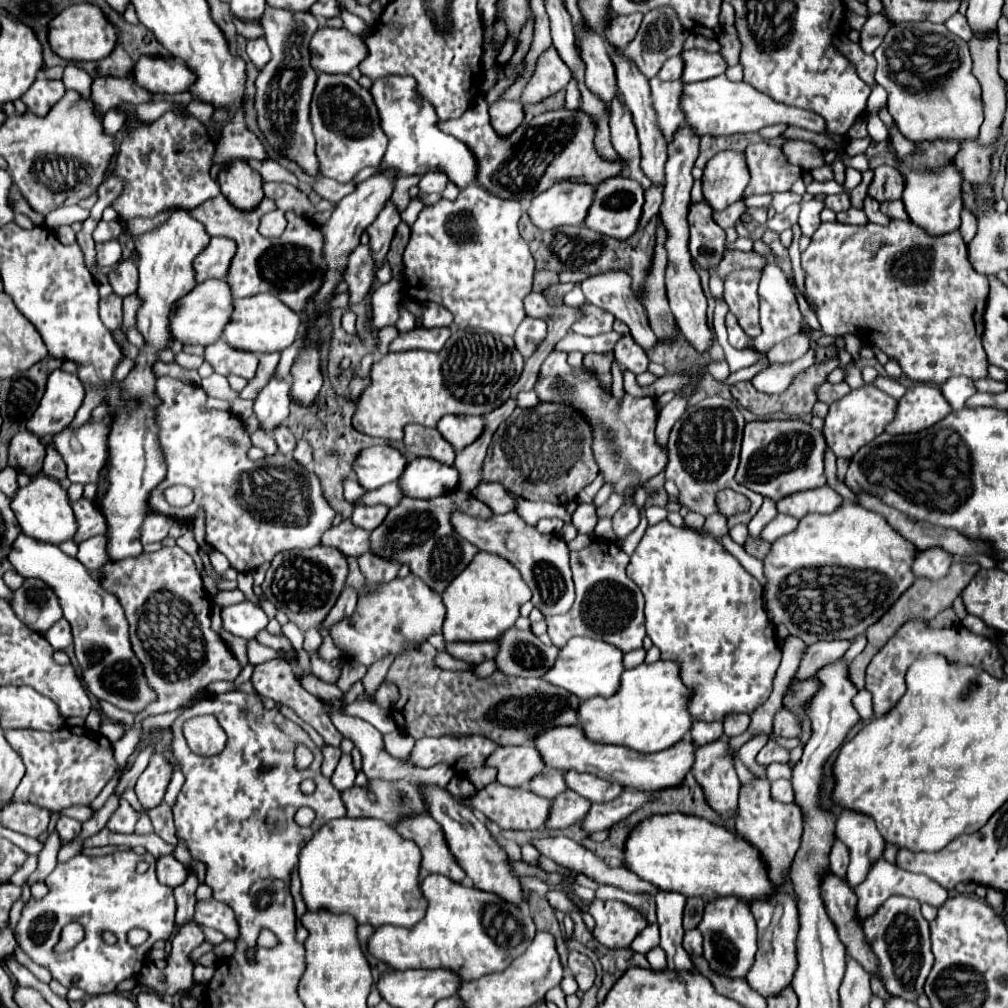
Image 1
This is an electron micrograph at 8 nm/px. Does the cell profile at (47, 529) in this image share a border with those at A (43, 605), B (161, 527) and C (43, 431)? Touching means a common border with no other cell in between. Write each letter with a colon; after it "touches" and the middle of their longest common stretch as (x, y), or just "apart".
A: apart
B: apart
C: apart

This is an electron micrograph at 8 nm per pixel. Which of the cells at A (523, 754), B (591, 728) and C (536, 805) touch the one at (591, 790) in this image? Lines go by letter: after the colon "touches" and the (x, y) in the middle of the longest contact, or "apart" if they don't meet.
A: apart
B: apart
C: apart

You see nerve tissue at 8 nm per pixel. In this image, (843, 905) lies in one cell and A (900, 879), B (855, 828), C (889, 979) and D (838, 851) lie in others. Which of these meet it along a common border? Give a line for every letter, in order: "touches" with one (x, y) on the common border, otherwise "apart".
A: touches (855, 907)
B: touches (848, 883)
C: touches (870, 950)
D: touches (834, 873)

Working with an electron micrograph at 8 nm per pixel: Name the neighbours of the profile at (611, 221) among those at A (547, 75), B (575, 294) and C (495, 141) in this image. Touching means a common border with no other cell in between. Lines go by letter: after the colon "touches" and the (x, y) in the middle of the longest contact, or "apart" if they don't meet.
A: apart
B: apart
C: touches (610, 177)

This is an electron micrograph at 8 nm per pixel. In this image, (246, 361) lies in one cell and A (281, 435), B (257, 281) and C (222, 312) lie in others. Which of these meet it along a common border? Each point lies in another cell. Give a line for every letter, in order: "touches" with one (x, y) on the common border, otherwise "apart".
A: apart
B: apart
C: touches (214, 341)

